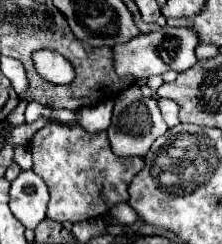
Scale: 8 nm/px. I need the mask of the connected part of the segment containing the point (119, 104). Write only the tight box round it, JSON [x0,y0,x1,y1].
[107,85,167,157]

